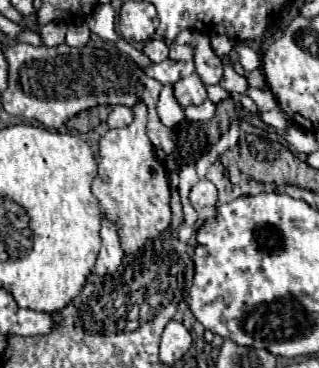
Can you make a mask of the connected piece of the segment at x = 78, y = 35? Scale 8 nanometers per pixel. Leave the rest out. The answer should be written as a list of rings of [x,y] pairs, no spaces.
[[[80,23],[80,25],[70,25],[68,27],[68,33],[66,33],[66,43],[70,47],[84,47],[90,39],[90,29],[86,23]]]

